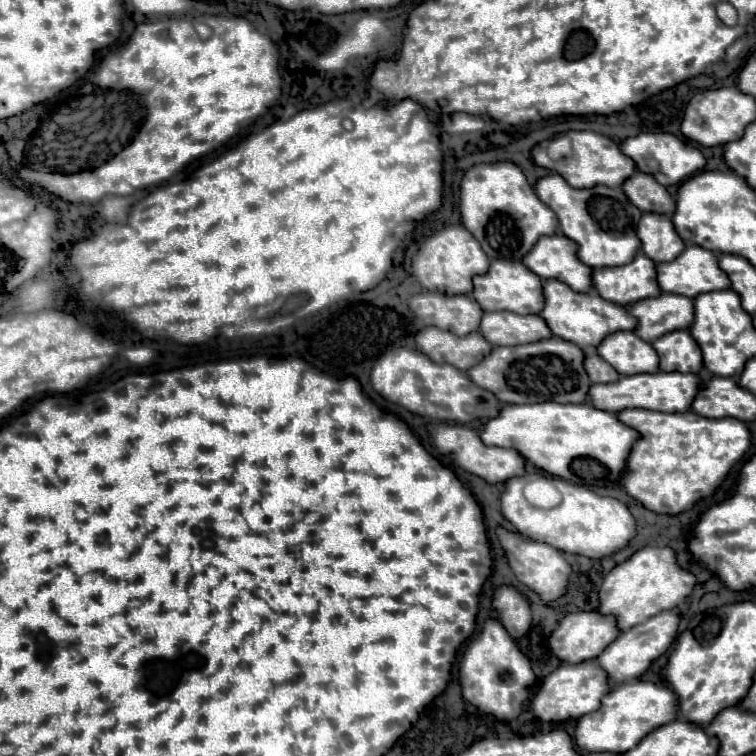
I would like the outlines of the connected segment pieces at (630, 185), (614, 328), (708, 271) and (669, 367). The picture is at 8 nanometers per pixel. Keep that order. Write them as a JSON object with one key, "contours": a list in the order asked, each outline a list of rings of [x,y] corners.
{"contours":[[[[637,171],[631,179],[623,183],[623,191],[625,195],[629,195],[631,203],[637,203],[637,207],[641,207],[641,211],[663,215],[671,215],[675,211],[675,201],[669,191],[649,173]]],[[[557,279],[543,281],[543,291],[545,291],[545,307],[541,311],[541,317],[547,321],[553,335],[557,335],[565,341],[577,343],[581,349],[597,347],[611,333],[633,331],[637,327],[637,319],[633,319],[633,315],[629,315],[627,307],[615,305],[615,303],[603,299],[595,291],[577,293],[569,285],[565,285],[563,281],[557,281]]],[[[687,245],[685,251],[669,263],[659,263],[657,281],[663,291],[691,299],[699,293],[731,287],[727,273],[717,263],[717,255],[697,245]]],[[[673,331],[659,337],[653,343],[659,353],[661,371],[681,371],[681,373],[699,373],[703,369],[703,353],[693,335],[685,331]]]]}

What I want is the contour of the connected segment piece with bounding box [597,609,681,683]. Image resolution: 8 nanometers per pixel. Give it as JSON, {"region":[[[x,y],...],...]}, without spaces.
{"region":[[[667,609],[667,611],[661,611],[653,617],[649,617],[645,623],[641,625],[635,625],[627,631],[623,631],[599,657],[597,657],[597,663],[609,673],[609,681],[611,683],[625,683],[629,679],[637,679],[641,677],[647,667],[657,659],[661,657],[673,643],[673,639],[677,637],[677,629],[679,629],[679,621],[681,621],[681,615],[673,609]]]}

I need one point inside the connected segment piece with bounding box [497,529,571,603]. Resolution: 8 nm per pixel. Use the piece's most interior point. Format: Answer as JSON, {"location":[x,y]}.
{"location":[543,569]}

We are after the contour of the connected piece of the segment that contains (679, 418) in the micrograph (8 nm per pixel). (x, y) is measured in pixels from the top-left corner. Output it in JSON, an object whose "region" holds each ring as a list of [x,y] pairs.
{"region":[[[625,409],[617,413],[619,421],[627,427],[637,429],[643,437],[633,445],[629,455],[627,473],[623,477],[625,491],[641,501],[649,511],[665,513],[665,515],[677,515],[687,509],[691,509],[699,499],[711,497],[725,477],[729,475],[731,467],[743,459],[743,455],[751,447],[751,433],[747,425],[739,419],[707,419],[693,411],[687,413],[661,413],[661,411],[649,411],[649,409]]]}

